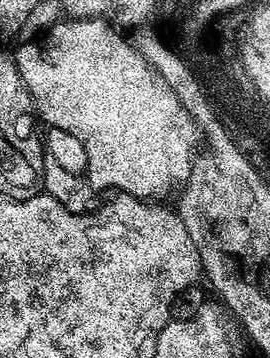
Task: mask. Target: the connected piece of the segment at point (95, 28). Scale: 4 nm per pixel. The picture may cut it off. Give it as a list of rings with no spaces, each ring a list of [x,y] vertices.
[[[66,18],[52,25],[41,38],[19,43],[16,51],[18,73],[34,99],[37,115],[82,143],[82,152],[86,155],[84,175],[91,188],[114,188],[110,190],[139,196],[142,200],[166,196],[174,187],[175,191],[190,179],[190,166],[200,148],[199,125],[174,97],[169,86],[158,79],[158,73],[138,53],[137,47],[131,41],[129,44],[121,31],[113,32],[106,22],[102,18]]]

